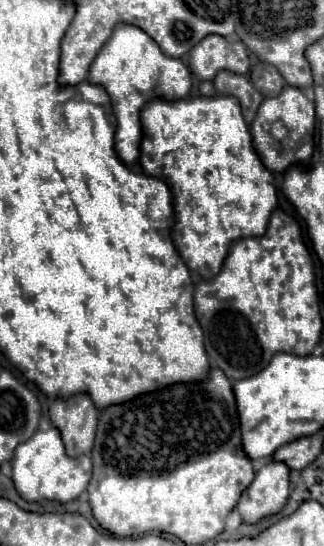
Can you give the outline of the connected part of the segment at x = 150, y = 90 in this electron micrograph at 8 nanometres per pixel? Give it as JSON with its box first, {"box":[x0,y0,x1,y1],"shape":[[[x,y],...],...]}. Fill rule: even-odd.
{"box":[89,24,191,164],"shape":[[[131,24],[115,26],[111,38],[99,50],[97,58],[91,64],[89,78],[93,84],[105,86],[113,112],[117,116],[117,134],[115,150],[125,164],[135,164],[139,160],[139,142],[141,142],[141,122],[139,110],[151,98],[181,100],[191,90],[191,72],[189,68],[171,56],[165,56],[157,42],[145,34],[141,28]]]}

